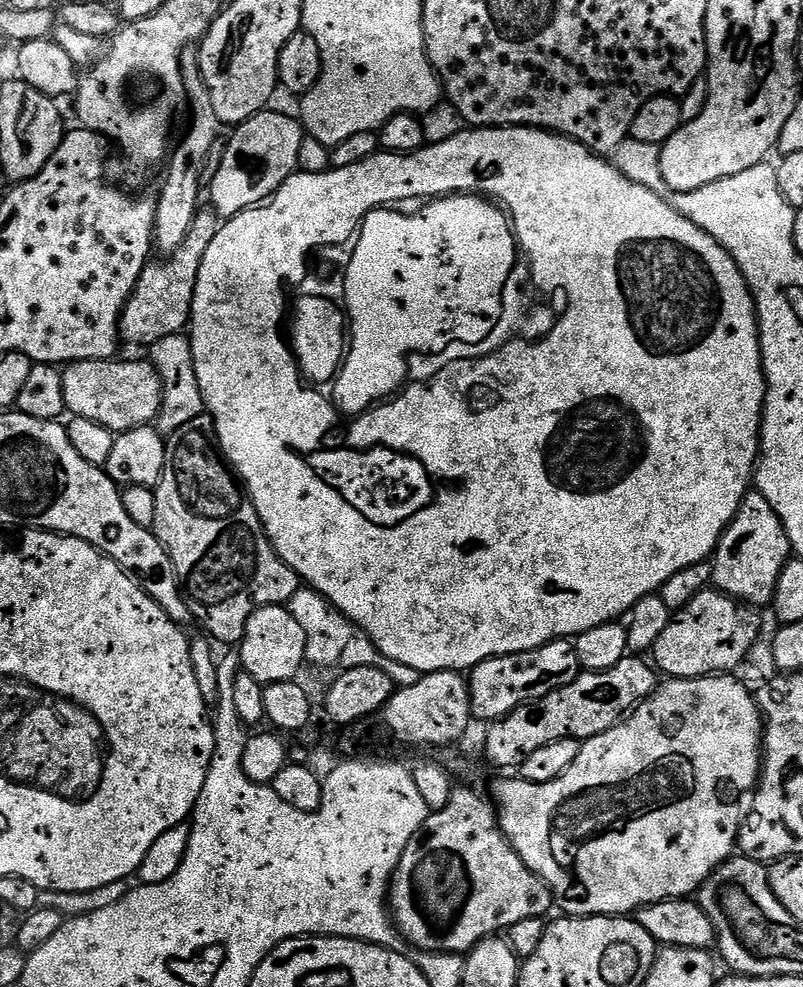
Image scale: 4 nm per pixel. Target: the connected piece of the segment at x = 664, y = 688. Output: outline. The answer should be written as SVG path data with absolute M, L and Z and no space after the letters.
M732 674L699 676L697 680L668 678L656 691L633 708L620 723L594 738L583 741L578 758L554 782L526 782L519 778L500 780L496 784L494 803L500 817L500 828L514 846L518 858L534 874L543 878L552 890L552 898L557 909L569 916L623 916L635 914L647 904L657 904L663 900L683 900L699 893L701 886L710 879L716 868L721 868L731 860L738 848L740 826L746 815L746 801L755 793L760 783L762 753L764 750L765 717L760 715L760 705L756 703L753 689L748 689Z

